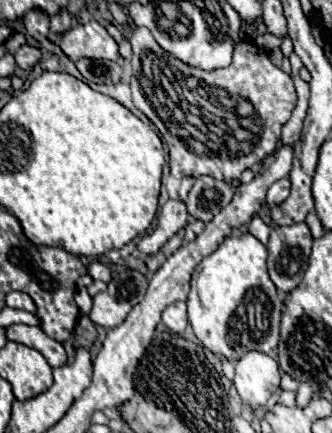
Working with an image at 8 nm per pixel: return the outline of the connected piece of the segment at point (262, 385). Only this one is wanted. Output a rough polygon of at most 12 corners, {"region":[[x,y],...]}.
{"region":[[248,352],[236,362],[242,404],[260,412],[280,388],[274,358]]}

